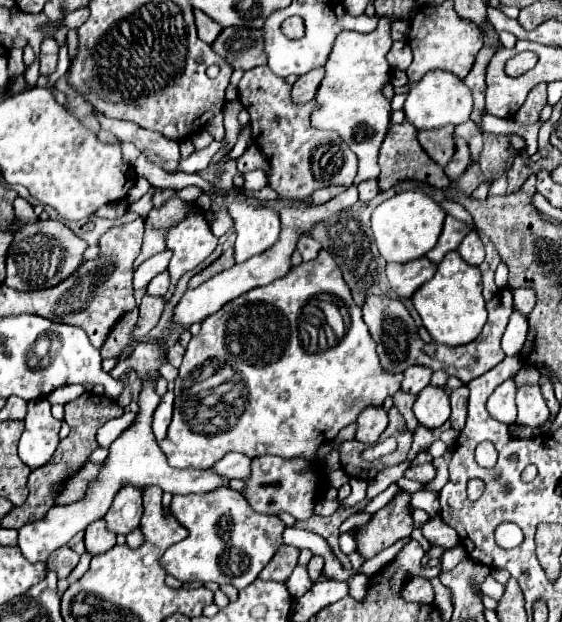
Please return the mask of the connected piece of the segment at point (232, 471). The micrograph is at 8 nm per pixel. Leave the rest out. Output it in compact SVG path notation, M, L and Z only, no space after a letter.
M226 453L218 463L214 463L212 471L224 481L246 479L250 475L250 457L242 453Z

